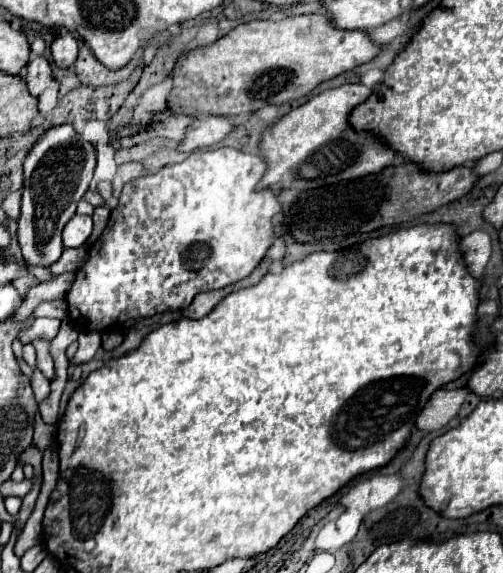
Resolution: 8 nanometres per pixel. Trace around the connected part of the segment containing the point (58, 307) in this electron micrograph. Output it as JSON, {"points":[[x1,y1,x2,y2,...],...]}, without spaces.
{"points":[[60,299,60,301,46,301,46,303,40,303,36,309,34,309,34,317,56,317,56,319,64,319,66,317,66,301]]}

